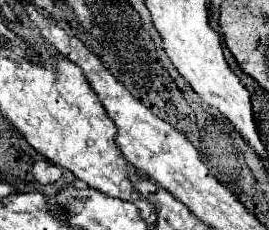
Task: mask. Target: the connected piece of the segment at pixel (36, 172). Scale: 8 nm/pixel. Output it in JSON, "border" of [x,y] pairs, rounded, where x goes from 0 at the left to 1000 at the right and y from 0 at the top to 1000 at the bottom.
{"border":[[[138,700],[123,717],[123,770],[160,804],[204,796],[219,778],[219,726],[204,726],[204,717],[175,709],[175,700]]]}

